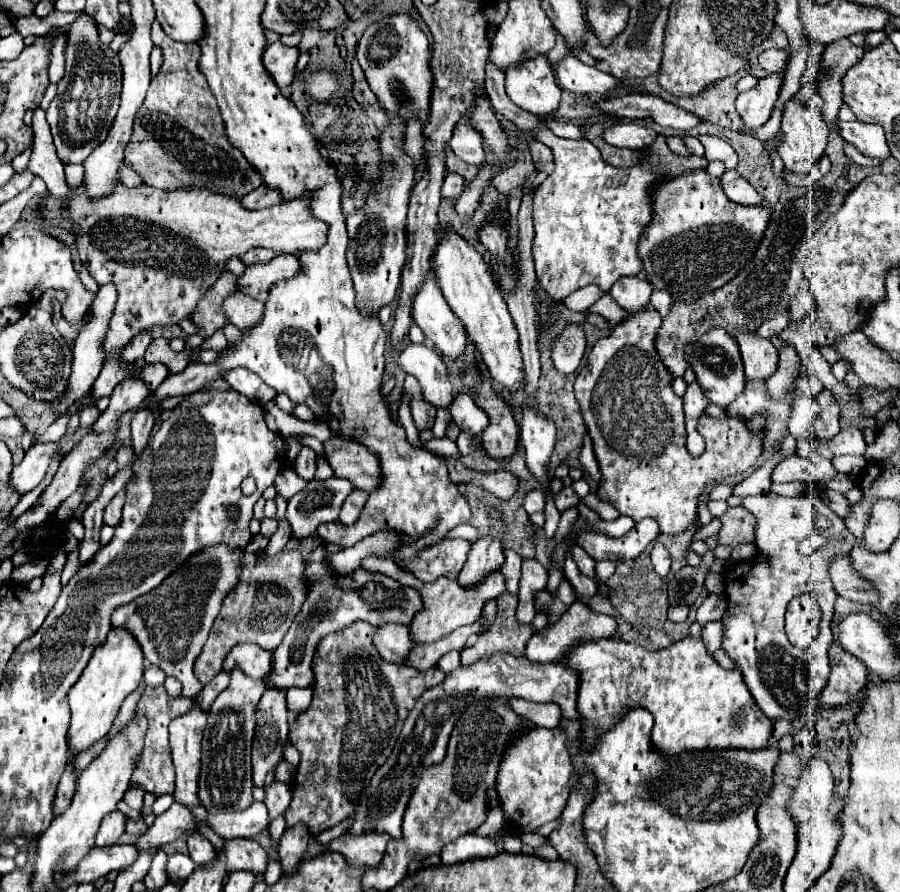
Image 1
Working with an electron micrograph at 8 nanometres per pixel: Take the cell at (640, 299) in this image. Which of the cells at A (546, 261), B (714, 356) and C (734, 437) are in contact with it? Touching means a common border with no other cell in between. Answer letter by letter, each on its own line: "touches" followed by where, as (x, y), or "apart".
A: touches (622, 277)
B: apart
C: touches (639, 310)

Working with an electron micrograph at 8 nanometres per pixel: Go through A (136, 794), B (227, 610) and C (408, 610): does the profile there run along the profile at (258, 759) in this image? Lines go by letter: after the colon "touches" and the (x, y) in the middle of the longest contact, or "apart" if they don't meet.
A: apart
B: apart
C: touches (277, 687)

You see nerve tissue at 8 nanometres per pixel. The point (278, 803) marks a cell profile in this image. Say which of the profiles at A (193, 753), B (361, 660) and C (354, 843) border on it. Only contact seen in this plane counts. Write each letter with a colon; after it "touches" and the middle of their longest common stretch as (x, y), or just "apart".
A: apart
B: touches (290, 799)
C: apart

